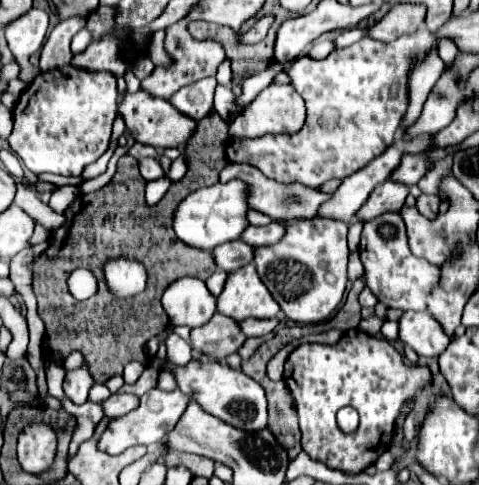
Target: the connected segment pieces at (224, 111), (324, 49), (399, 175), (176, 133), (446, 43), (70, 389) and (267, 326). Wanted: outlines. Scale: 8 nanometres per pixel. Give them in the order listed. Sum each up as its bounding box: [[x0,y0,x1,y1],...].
[[215,84,241,122],[309,42,333,58],[391,154,429,186],[119,90,197,150],[439,38,459,64],[63,360,93,404],[239,318,279,338]]

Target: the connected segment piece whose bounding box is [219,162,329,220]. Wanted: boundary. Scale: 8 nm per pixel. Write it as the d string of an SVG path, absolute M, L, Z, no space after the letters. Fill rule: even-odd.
M228 162L219 176L219 182L229 182L233 178L239 178L247 184L247 196L251 198L251 208L257 212L267 214L269 218L287 218L287 220L301 220L301 218L313 218L315 216L315 208L319 208L329 196L321 194L313 188L307 186L299 186L299 184L291 184L291 186L283 186L279 182L271 182L269 178L263 178L263 174L259 174L259 170L255 170L249 164L240 164Z

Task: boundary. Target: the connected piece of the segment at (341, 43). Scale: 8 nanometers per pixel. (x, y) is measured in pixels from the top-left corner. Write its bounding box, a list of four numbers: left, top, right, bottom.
[334,27,367,48]

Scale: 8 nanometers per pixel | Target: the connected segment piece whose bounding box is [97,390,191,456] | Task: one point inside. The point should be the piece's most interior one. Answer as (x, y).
(148, 424)

